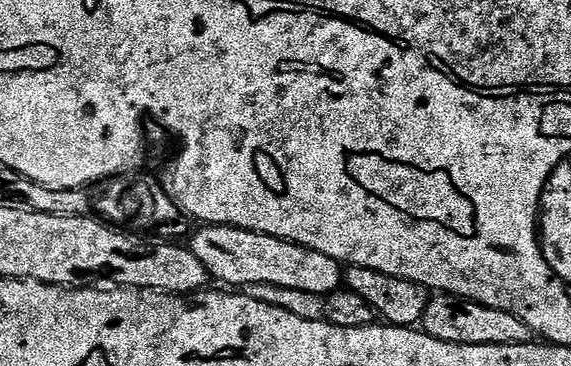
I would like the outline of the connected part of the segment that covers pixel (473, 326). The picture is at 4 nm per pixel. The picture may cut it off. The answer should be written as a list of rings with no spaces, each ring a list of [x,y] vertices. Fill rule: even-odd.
[[[437,294],[430,299],[425,311],[423,330],[436,340],[452,344],[531,344],[535,340],[531,326],[515,318],[515,314],[507,314],[498,308],[488,308],[476,304],[474,300],[464,300],[461,296],[448,294]]]

